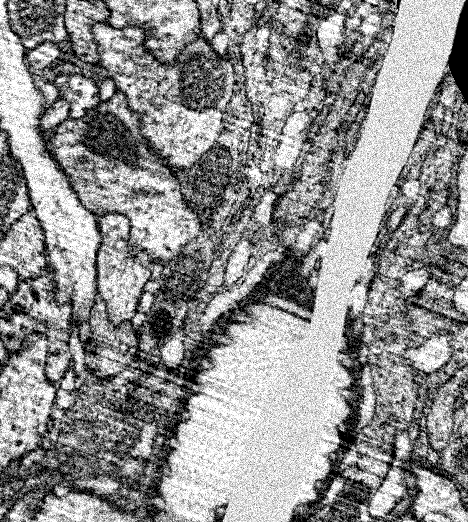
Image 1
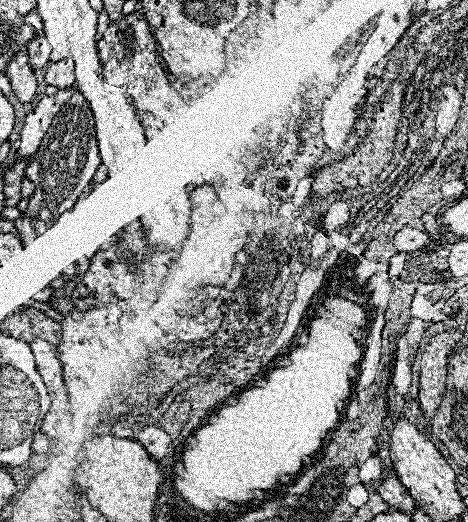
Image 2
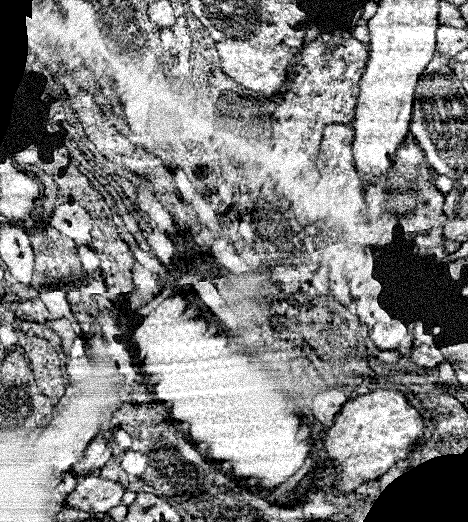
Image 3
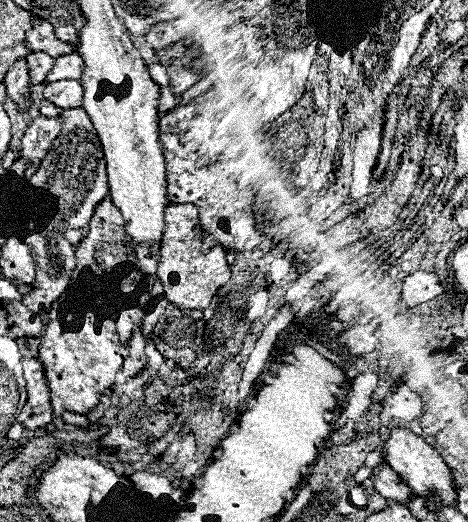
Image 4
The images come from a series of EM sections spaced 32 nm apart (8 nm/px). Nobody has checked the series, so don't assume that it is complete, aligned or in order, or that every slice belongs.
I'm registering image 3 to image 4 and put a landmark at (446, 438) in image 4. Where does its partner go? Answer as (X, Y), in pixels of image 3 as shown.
(42, 407)

